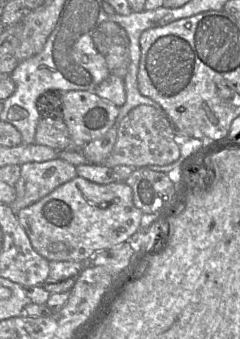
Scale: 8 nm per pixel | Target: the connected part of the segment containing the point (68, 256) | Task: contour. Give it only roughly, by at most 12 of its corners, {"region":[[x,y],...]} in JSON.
{"region":[[83,177],[16,216],[48,261],[134,242],[126,182]]}

